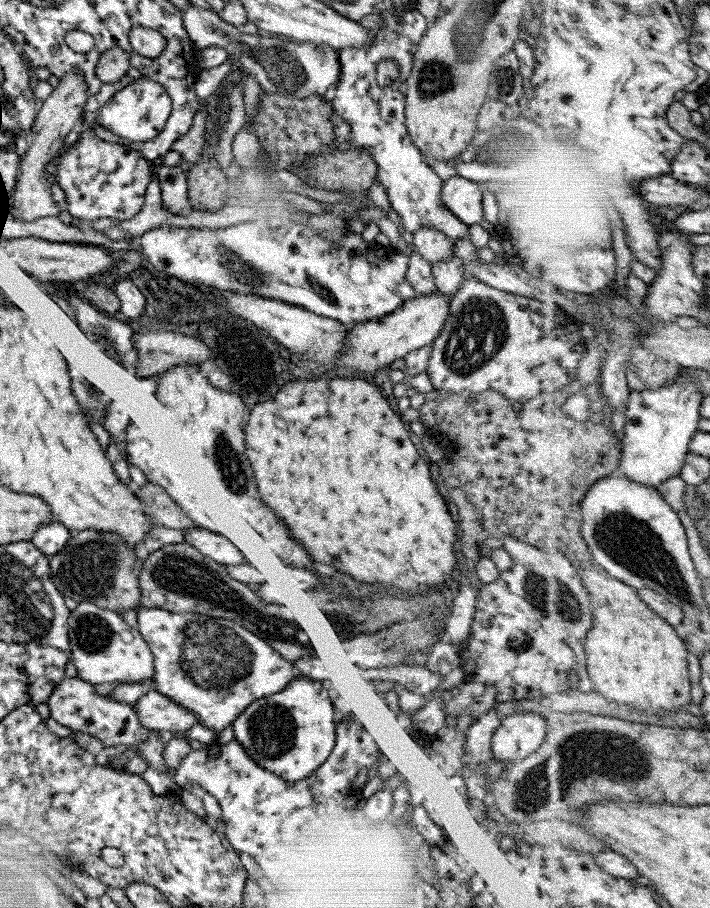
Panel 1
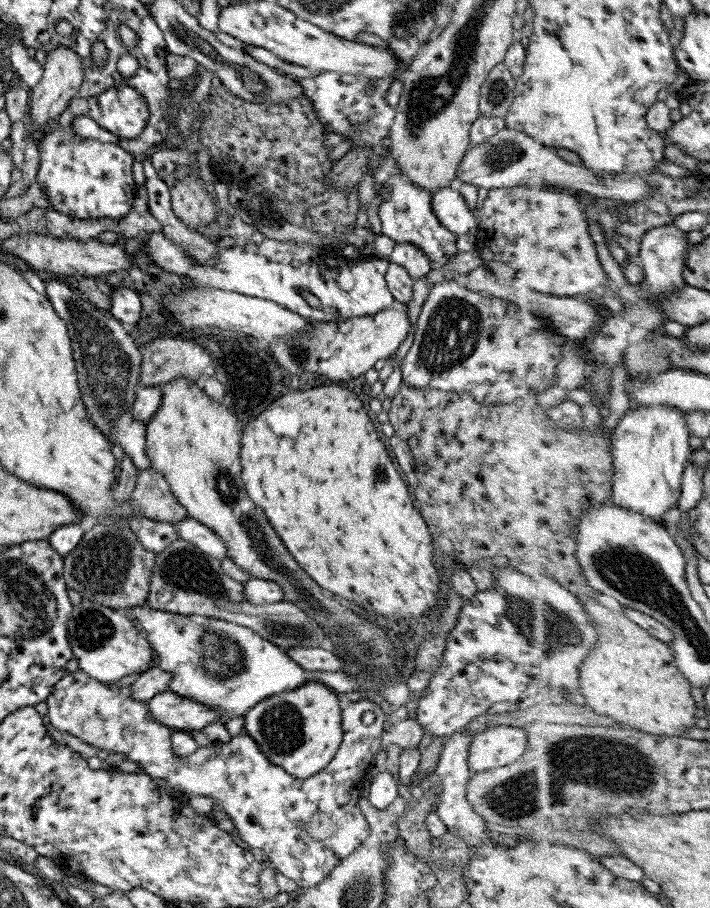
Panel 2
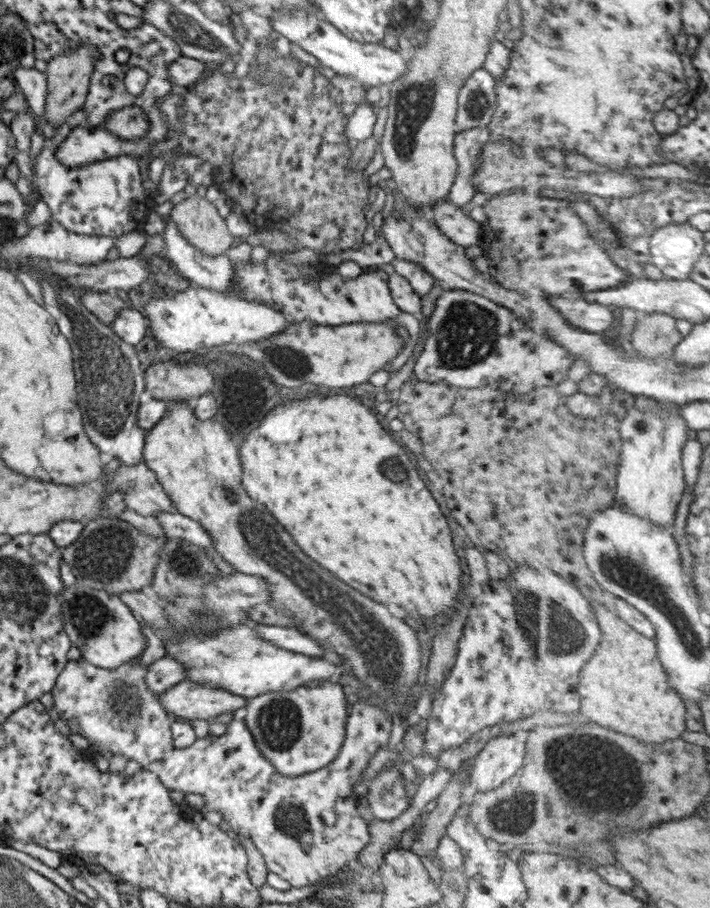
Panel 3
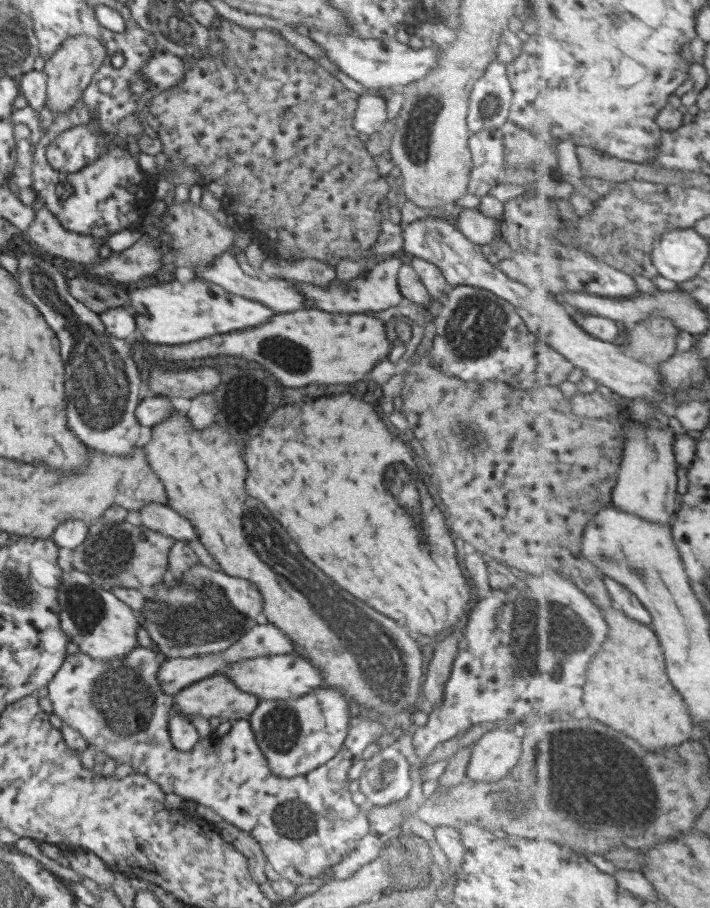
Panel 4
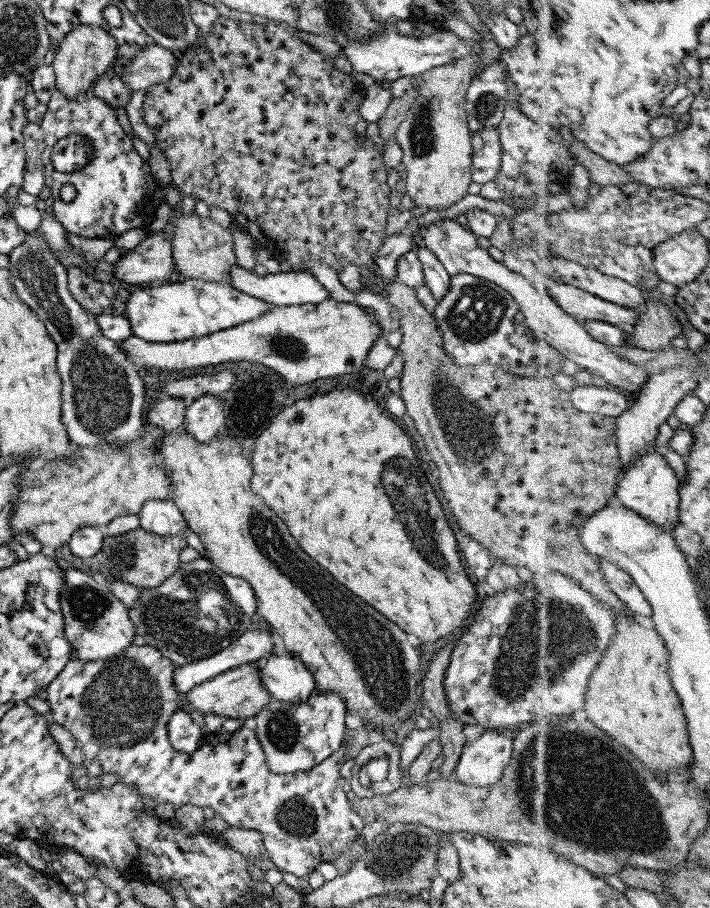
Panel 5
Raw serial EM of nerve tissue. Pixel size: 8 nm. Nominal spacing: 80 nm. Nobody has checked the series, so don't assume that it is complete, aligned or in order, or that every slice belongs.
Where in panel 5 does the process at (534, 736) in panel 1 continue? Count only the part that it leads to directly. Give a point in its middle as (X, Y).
(483, 762)

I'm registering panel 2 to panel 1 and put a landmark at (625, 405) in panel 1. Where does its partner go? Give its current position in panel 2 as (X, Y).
(614, 417)

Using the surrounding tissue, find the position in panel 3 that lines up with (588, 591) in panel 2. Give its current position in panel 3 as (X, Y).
(588, 584)

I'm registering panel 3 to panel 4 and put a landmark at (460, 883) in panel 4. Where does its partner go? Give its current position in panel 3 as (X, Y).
(462, 900)

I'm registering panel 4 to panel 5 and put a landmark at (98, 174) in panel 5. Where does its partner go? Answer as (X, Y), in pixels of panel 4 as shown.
(93, 173)

